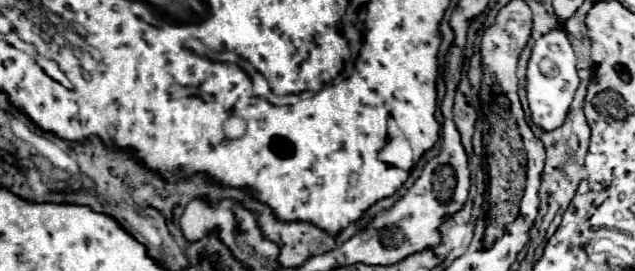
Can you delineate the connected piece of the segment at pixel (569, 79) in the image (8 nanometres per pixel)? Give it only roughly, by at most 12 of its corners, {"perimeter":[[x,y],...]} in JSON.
{"perimeter":[[566,33],[536,41],[526,93],[532,121],[560,127],[580,79]]}

